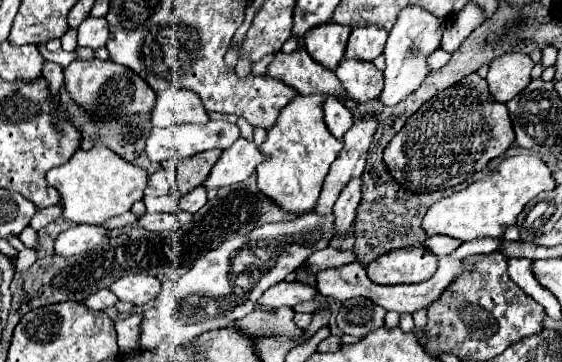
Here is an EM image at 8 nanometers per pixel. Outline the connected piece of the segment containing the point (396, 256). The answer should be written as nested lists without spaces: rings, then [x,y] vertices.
[[[400,248],[372,260],[366,270],[376,284],[416,284],[428,280],[436,270],[438,258],[426,248]]]

